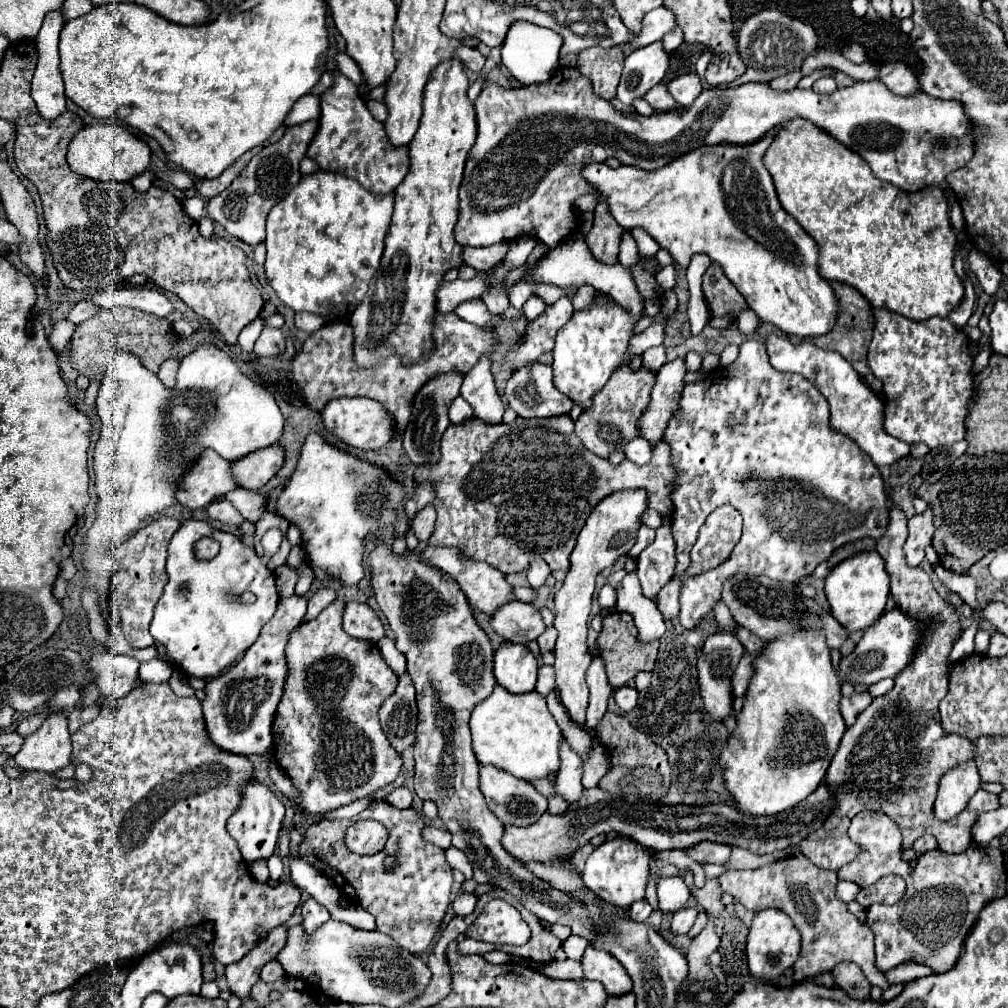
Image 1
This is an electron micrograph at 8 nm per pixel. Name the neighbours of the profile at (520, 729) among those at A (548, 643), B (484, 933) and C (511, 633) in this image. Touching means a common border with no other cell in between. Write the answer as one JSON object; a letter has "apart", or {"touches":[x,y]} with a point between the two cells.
{"A":"apart","B":"apart","C":"apart"}

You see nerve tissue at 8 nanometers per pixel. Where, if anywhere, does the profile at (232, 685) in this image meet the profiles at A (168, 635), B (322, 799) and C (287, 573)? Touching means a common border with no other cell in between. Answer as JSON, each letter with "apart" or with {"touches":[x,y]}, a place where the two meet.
{"A":{"touches":[252,643]},"B":{"touches":[285,684]},"C":{"touches":[289,596]}}

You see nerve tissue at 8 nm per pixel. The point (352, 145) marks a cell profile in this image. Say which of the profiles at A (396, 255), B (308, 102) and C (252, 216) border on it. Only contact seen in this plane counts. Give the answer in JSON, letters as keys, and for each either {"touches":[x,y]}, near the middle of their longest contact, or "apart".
{"A":{"touches":[407,170]},"B":{"touches":[320,106]},"C":{"touches":[313,136]}}

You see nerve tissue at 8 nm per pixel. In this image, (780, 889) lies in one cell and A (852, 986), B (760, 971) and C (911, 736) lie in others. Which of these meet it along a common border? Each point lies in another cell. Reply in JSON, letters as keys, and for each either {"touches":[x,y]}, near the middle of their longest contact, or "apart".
{"A":{"touches":[859,969]},"B":{"touches":[793,925]},"C":{"touches":[814,863]}}

